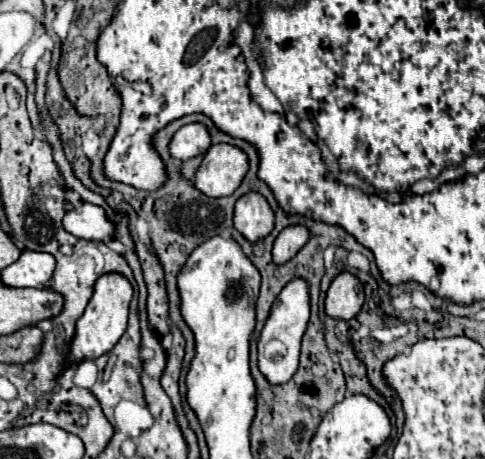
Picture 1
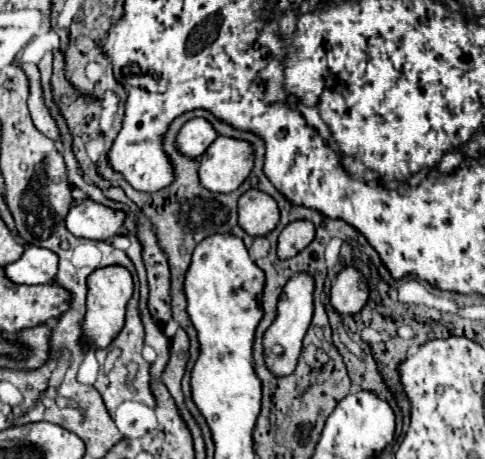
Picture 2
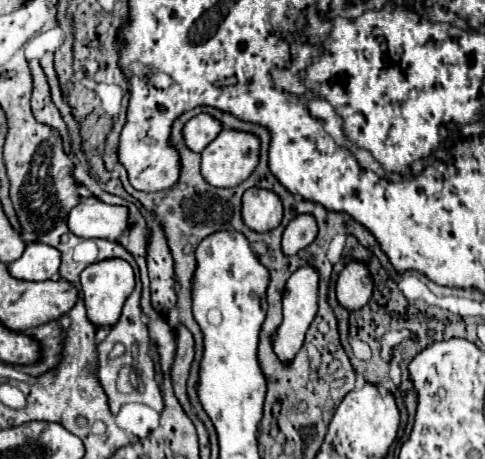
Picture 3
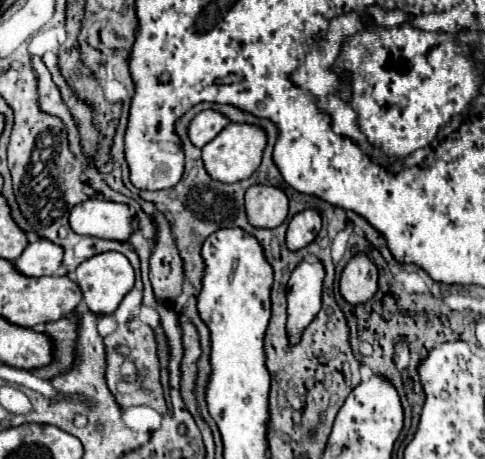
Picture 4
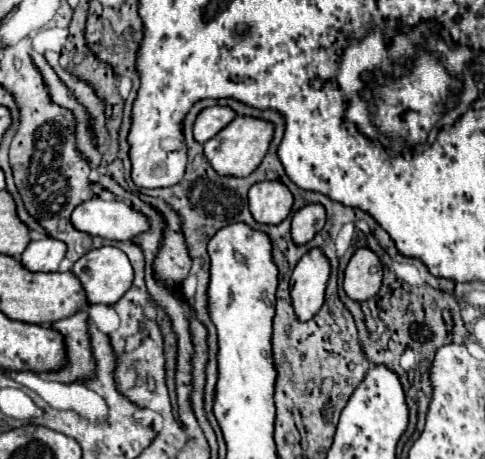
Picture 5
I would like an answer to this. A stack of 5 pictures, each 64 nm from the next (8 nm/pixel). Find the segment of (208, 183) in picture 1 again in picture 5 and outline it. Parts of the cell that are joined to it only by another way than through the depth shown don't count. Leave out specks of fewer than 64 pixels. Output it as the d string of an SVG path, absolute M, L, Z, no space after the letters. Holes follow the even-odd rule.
M236 116L226 128L222 128L214 138L204 142L204 154L212 168L222 176L248 176L258 168L268 152L274 136L274 124L254 116Z

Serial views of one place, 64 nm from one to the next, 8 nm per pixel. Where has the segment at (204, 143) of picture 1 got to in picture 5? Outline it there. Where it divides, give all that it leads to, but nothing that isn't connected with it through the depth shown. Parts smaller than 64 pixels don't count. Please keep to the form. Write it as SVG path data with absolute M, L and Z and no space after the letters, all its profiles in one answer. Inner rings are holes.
M212 106L198 114L194 122L194 138L198 142L206 142L216 136L224 126L228 126L236 118L236 112L230 106Z

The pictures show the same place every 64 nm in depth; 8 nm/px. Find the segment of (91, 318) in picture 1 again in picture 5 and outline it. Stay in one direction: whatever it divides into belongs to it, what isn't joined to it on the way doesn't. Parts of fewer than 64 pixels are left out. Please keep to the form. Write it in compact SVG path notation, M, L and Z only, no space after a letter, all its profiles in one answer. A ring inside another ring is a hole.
M114 246L90 250L74 262L72 272L80 278L90 304L114 304L134 278L128 256Z

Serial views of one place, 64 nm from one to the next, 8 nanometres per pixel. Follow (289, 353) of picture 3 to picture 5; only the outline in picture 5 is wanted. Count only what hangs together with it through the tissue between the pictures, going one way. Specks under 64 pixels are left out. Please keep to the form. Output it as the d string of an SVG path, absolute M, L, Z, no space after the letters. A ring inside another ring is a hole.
M322 248L308 250L296 264L290 280L292 304L300 320L310 320L322 308L328 278L330 262Z

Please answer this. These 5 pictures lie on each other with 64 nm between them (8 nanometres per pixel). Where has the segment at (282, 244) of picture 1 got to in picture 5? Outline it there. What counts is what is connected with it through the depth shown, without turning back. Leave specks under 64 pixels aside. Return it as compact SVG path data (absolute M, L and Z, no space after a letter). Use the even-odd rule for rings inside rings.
M306 204L292 218L292 238L296 244L306 244L326 224L326 208L322 204Z

